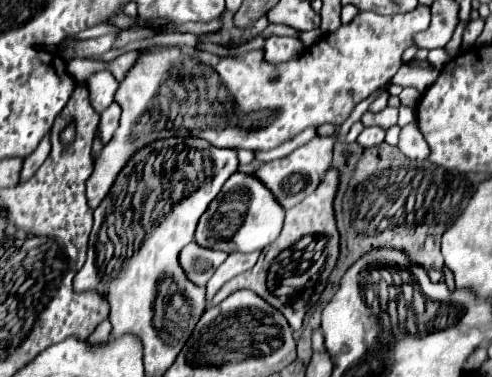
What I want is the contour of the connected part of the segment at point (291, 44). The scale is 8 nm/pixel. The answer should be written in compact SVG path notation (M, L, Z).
M271 35L265 43L265 59L273 65L285 63L289 59L297 59L303 53L303 43L301 39L295 37L277 37Z

